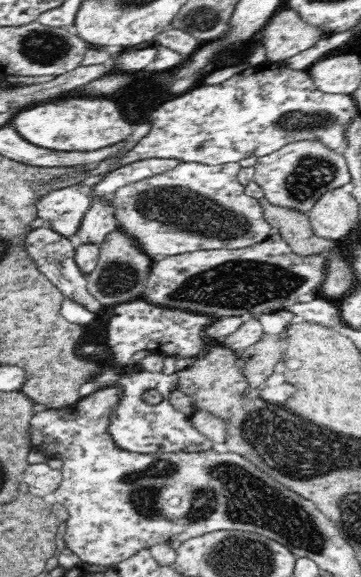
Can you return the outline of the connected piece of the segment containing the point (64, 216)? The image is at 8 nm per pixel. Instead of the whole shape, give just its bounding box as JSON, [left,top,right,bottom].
[36,183,93,241]

